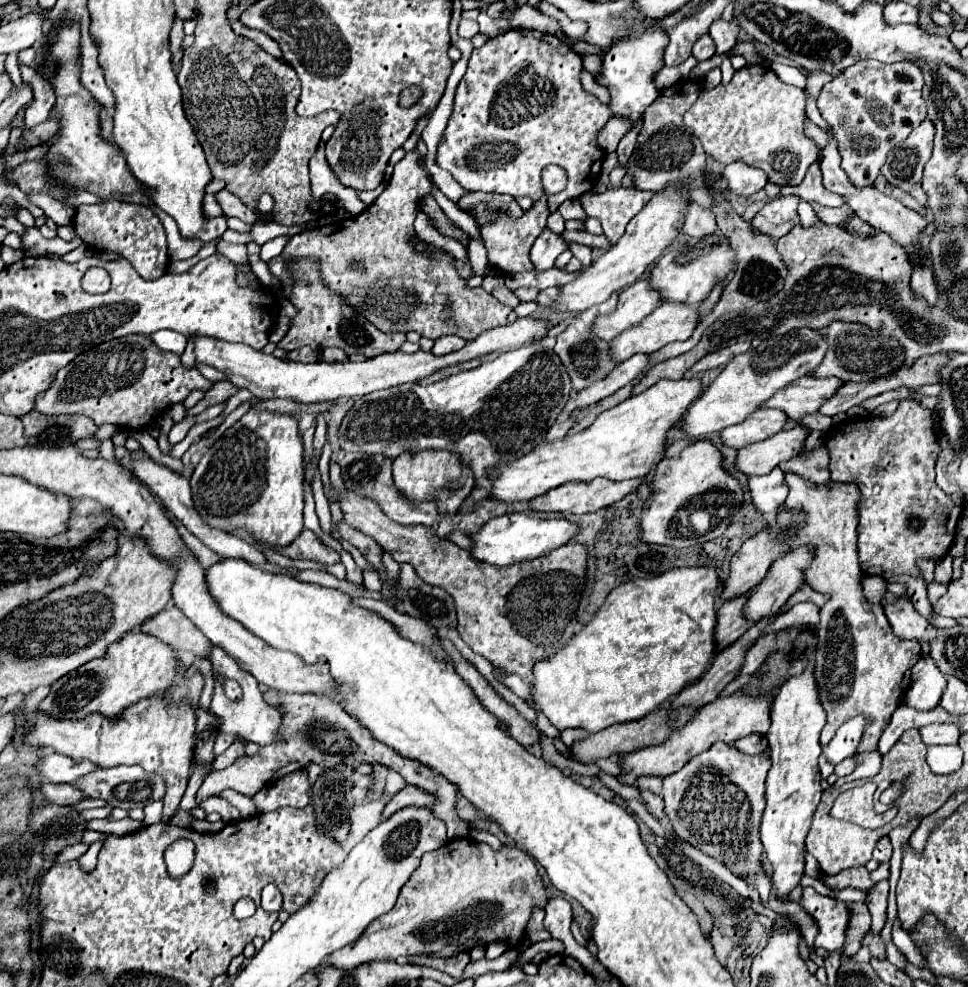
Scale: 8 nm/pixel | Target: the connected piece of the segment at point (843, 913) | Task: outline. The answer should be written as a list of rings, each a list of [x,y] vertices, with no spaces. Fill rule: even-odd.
[[[804,888],[800,906],[812,914],[814,922],[818,924],[820,932],[814,940],[816,948],[826,950],[844,950],[844,938],[846,938],[846,926],[848,926],[848,910],[846,904],[818,894],[814,888]]]

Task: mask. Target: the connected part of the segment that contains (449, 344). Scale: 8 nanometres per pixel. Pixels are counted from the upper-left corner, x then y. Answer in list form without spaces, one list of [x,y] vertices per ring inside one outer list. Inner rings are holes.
[[[444,336],[444,338],[438,338],[434,342],[434,346],[432,346],[430,352],[434,356],[446,356],[450,352],[458,352],[460,348],[464,348],[464,344],[466,344],[466,340],[460,338],[460,336]]]

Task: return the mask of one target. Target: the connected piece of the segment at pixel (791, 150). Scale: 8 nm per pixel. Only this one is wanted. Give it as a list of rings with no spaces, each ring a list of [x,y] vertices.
[[[747,64],[734,72],[734,78],[730,84],[718,84],[716,88],[708,90],[702,88],[698,100],[686,110],[684,124],[692,128],[692,132],[700,138],[704,150],[714,160],[726,164],[732,162],[744,162],[756,168],[762,168],[768,174],[768,180],[772,180],[778,186],[798,186],[808,170],[808,166],[818,158],[818,146],[804,136],[804,118],[806,118],[806,94],[818,96],[826,82],[830,82],[832,76],[826,72],[816,72],[816,76],[810,74],[810,82],[806,90],[800,90],[796,86],[788,86],[778,80],[778,76],[762,64]]]

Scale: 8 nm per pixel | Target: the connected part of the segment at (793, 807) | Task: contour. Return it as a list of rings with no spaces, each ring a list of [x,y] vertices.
[[[810,662],[798,676],[792,676],[782,684],[772,704],[772,726],[766,734],[772,768],[766,778],[766,808],[760,826],[760,842],[774,866],[772,890],[778,896],[786,896],[786,892],[798,886],[804,876],[804,838],[822,796],[818,768],[822,748],[818,738],[824,724],[826,712],[816,690],[814,662]]]

